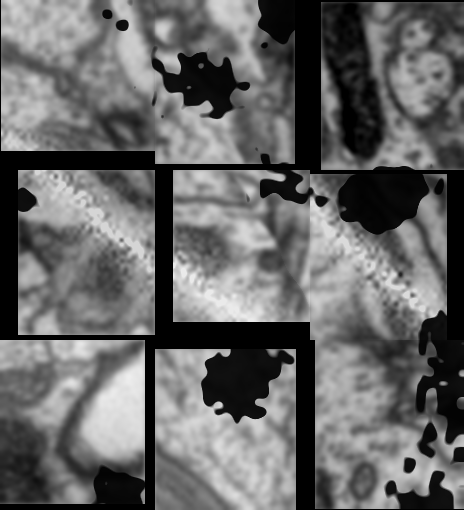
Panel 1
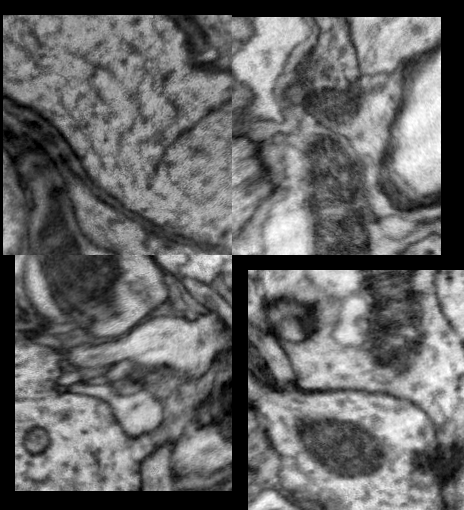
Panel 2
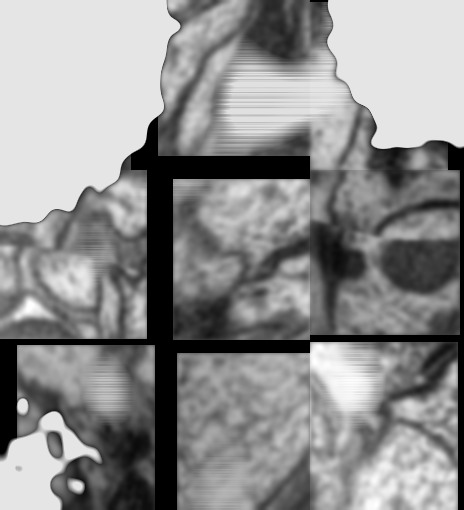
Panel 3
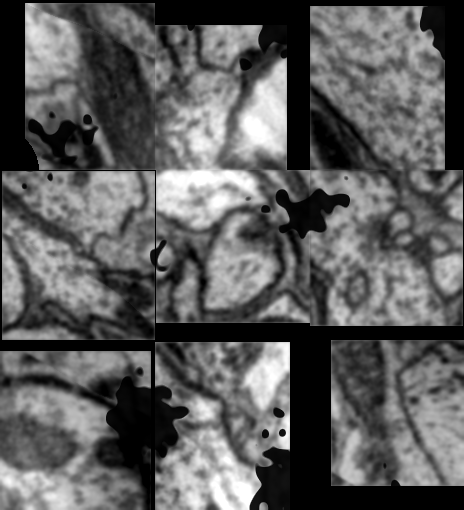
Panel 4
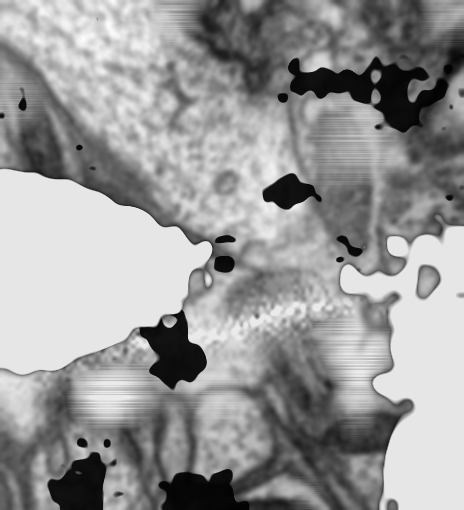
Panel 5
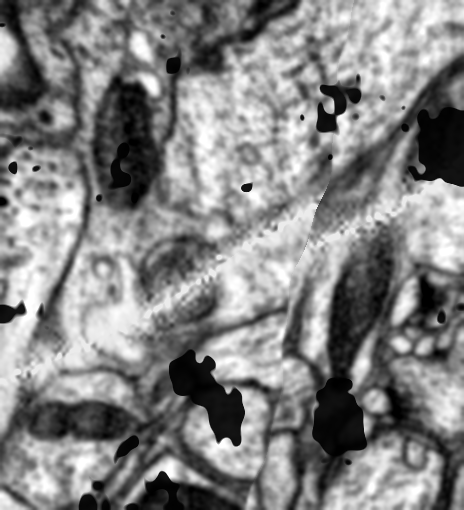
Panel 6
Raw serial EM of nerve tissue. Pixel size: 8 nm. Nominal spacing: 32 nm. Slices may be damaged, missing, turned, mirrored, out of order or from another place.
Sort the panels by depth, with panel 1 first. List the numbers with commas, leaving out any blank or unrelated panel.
1, 2, 3, 4, 5, 6

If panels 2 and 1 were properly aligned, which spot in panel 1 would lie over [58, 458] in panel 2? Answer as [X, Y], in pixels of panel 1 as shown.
[381, 499]

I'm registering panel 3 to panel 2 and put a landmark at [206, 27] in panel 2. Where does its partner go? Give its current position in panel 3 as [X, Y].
[427, 358]

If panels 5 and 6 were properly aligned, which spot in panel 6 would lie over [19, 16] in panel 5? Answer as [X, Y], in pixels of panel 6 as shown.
[444, 36]

